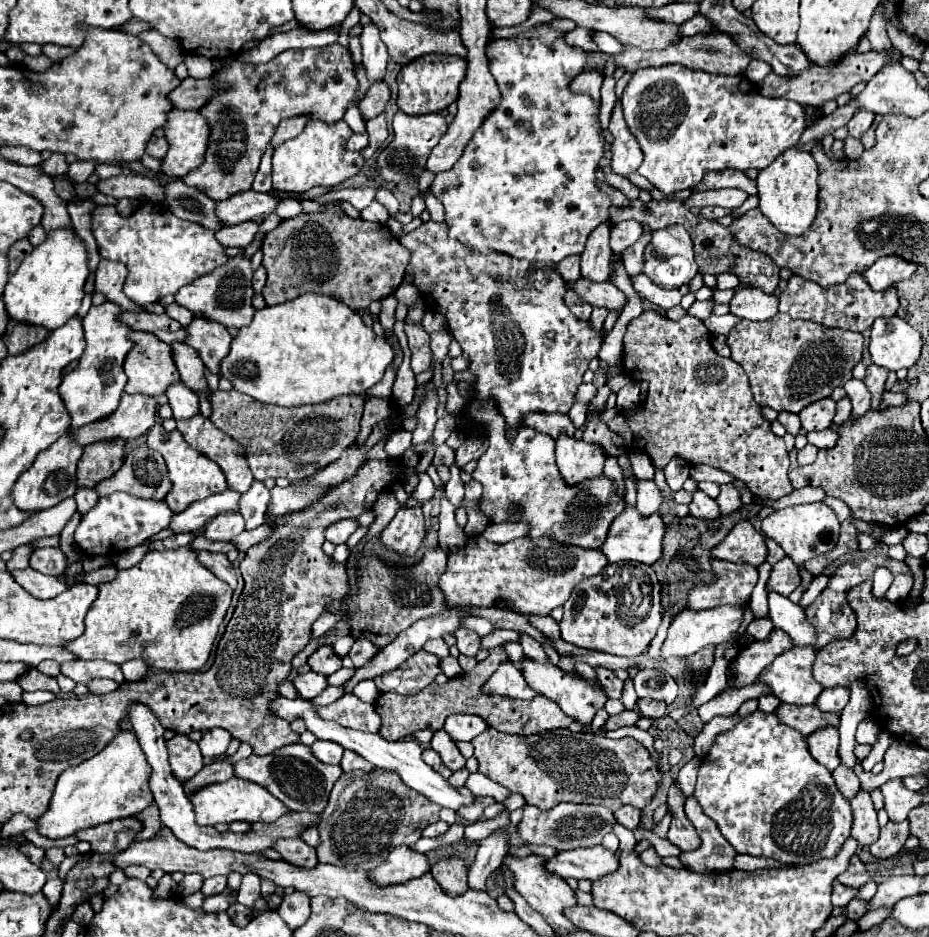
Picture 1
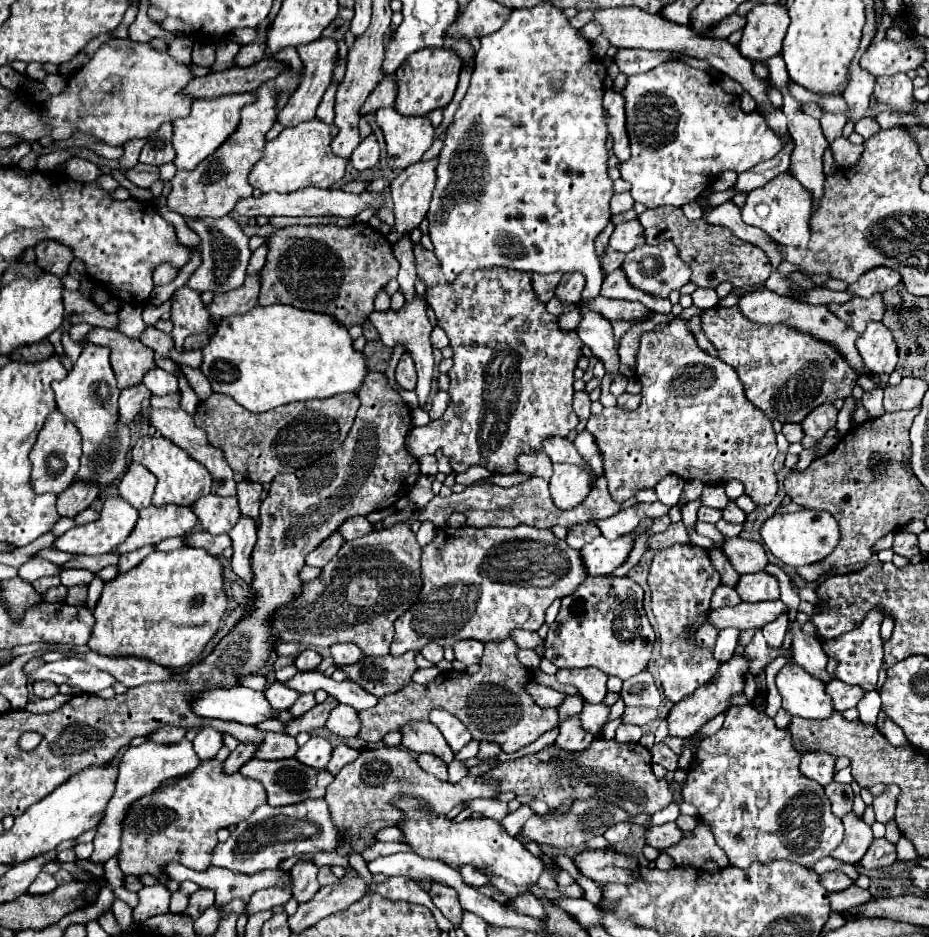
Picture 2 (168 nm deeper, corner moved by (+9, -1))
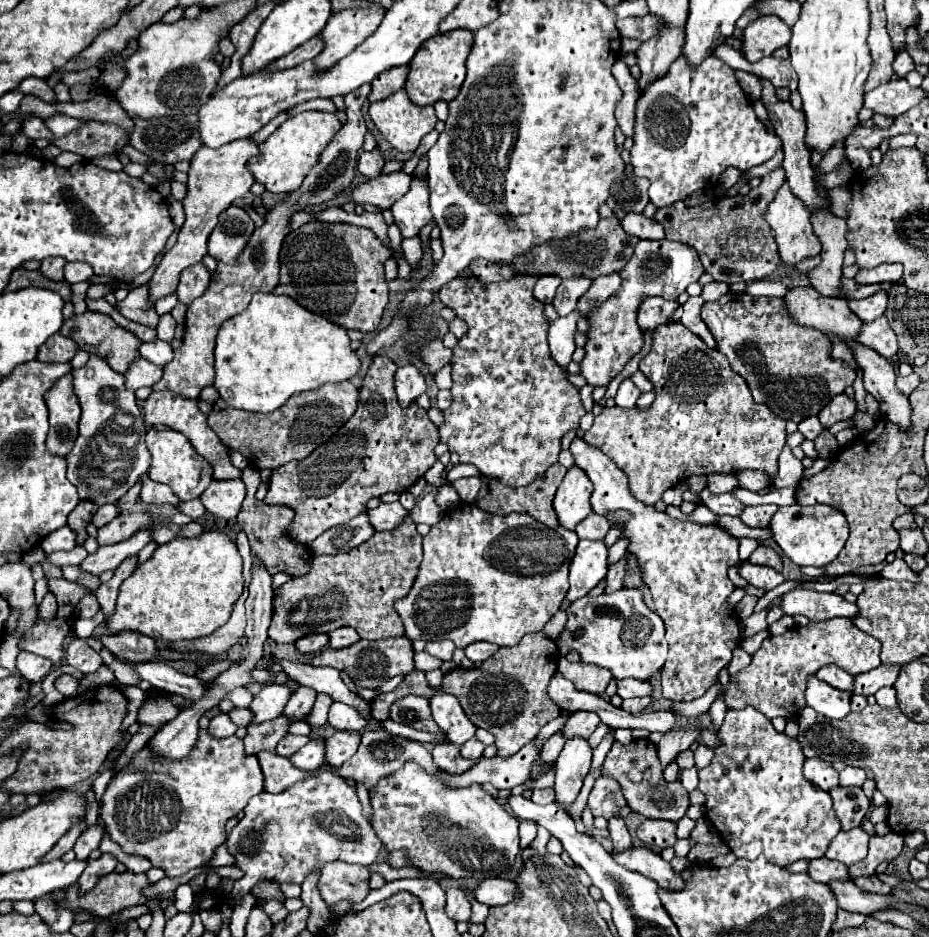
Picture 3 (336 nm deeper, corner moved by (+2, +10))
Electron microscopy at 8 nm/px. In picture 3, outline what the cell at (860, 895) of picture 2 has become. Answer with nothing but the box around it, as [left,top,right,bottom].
[855,876,891,894]

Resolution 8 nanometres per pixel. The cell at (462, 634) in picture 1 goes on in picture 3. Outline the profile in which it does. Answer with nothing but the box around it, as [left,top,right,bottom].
[465,642,499,662]

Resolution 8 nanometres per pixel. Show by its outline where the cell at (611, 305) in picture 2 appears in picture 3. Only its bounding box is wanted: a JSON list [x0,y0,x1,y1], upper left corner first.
[637,298,679,330]

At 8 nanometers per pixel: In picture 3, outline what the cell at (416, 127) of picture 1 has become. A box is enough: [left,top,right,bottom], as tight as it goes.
[369,90,437,152]

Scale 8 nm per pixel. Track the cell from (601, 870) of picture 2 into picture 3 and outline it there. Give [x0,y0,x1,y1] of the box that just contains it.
[613,848,685,890]

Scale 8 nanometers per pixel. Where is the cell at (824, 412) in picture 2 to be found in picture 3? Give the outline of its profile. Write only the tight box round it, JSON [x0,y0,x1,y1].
[819,394,855,428]

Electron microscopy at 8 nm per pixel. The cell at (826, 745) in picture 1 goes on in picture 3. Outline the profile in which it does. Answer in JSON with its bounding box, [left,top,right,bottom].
[803,758,839,792]

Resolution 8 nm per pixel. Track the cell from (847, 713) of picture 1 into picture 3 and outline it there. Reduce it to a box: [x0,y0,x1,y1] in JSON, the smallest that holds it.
[839,766,865,786]

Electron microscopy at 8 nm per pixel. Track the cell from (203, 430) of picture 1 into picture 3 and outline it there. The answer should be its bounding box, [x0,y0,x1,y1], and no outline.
[143,390,241,480]

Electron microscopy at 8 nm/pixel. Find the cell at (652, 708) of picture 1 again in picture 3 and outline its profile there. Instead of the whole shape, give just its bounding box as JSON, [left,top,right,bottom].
[621,696,651,714]

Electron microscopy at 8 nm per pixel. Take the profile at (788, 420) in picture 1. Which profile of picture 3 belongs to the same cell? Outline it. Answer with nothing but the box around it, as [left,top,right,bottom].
[799,418,823,440]

